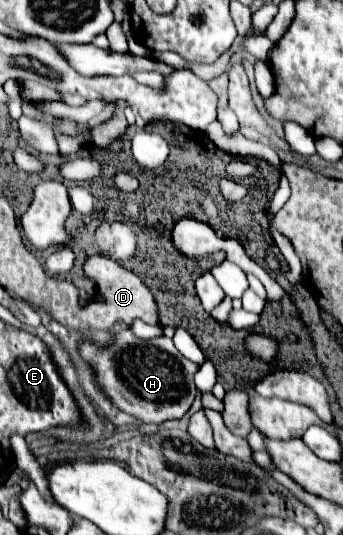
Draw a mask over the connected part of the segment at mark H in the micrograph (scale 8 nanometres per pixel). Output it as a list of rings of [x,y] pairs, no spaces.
[[[126,329],[118,333],[116,341],[106,349],[100,349],[94,343],[84,343],[82,355],[94,367],[98,385],[112,399],[112,403],[142,423],[162,423],[184,417],[198,393],[194,373],[200,369],[200,365],[188,361],[174,347],[172,339],[164,335],[144,341]]]

